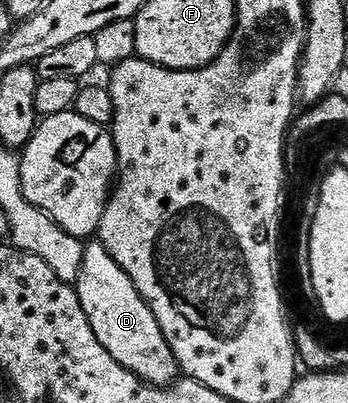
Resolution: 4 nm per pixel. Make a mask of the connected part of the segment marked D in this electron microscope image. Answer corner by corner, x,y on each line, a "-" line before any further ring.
98,241
84,246
77,290
81,309
85,309
85,317
89,317
93,333
97,333
97,341
109,349
109,357
113,357
113,361
125,365
129,373
153,387
170,387
180,378
179,362
173,357
173,349
169,349
169,341
165,341
161,333
161,325
157,325
157,317
153,317
129,273
109,257
109,249

